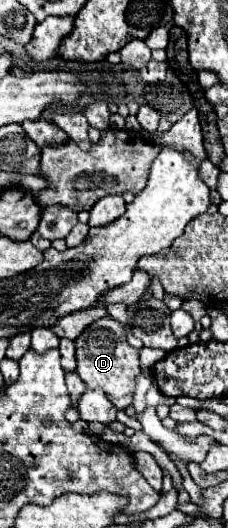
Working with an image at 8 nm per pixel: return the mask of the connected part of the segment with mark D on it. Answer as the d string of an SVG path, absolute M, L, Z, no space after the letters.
M109 315L95 321L77 341L77 375L89 389L101 389L105 397L117 407L127 409L133 401L135 375L139 373L139 351L125 339L125 327Z

